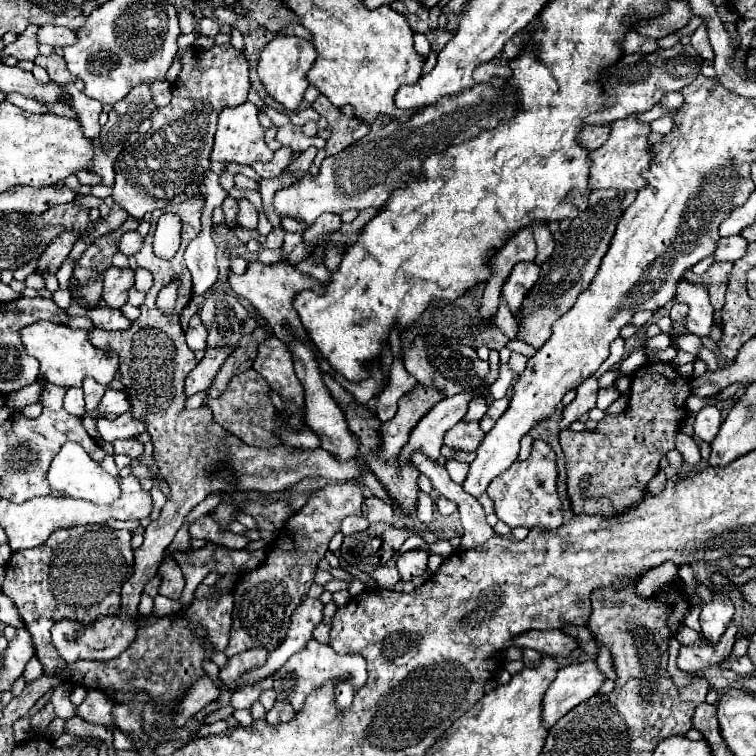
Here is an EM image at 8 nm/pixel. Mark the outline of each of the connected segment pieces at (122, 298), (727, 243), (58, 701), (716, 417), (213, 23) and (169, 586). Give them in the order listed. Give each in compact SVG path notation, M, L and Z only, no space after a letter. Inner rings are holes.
M109 267L103 273L103 303L109 307L123 307L127 303L127 291L135 285L135 273L131 267Z
M729 237L729 239L721 239L715 251L715 259L717 261L737 261L745 255L749 241L743 237Z
M59 683L53 689L53 695L51 695L51 703L55 707L55 713L63 721L75 717L75 713L77 713L77 705L73 705L71 699L69 699L71 691L73 691L73 685L71 683Z
M707 405L703 407L697 415L695 415L695 421L693 421L693 431L695 435L699 435L703 441L711 443L717 435L721 427L721 413L717 407L713 405Z
M203 17L199 25L201 25L201 35L215 37L219 33L219 21L215 17Z
M165 555L163 563L159 565L159 573L163 577L163 583L159 587L159 595L179 601L181 599L181 591L185 587L185 577L181 573L181 567L177 567L177 563L169 555Z

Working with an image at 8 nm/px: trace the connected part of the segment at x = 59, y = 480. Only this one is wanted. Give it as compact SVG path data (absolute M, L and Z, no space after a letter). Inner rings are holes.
M65 443L61 447L61 451L57 453L57 459L53 459L53 463L51 463L47 479L53 489L63 491L67 497L85 499L85 501L91 501L97 505L111 505L121 495L119 481L115 477L111 477L109 473L105 473L105 469L99 463L95 463L87 455L87 451L77 443Z

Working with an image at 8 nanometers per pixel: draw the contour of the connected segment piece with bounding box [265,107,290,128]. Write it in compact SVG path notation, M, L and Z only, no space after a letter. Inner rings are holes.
M265 107L265 113L267 113L267 117L273 121L275 127L279 128L290 123L290 117L284 111L275 111L275 109L271 109L271 107Z

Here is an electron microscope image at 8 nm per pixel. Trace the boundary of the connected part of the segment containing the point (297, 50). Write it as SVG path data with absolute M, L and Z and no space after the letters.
M275 37L263 51L257 63L257 73L259 79L265 87L265 91L277 101L281 103L287 111L295 111L301 101L303 101L303 93L309 87L307 81L307 71L311 69L311 65L317 59L317 51L313 47L311 41L301 39L301 37Z

